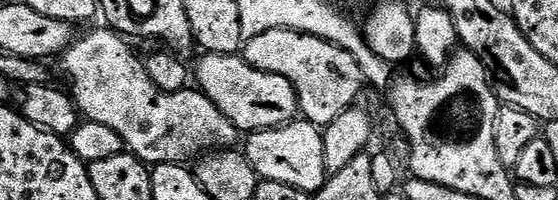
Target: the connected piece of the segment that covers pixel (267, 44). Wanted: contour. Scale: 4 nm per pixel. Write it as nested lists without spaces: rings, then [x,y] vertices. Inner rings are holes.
[[[273,30],[260,33],[259,36],[244,43],[243,57],[247,64],[263,72],[271,72],[275,76],[283,76],[283,80],[291,80],[297,93],[300,117],[318,128],[330,126],[332,122],[339,120],[339,116],[343,116],[343,112],[354,109],[356,102],[353,101],[360,96],[361,88],[366,85],[363,73],[355,64],[355,56],[351,56],[351,52],[344,51],[343,48],[320,39],[319,36],[303,34],[295,30]]]

